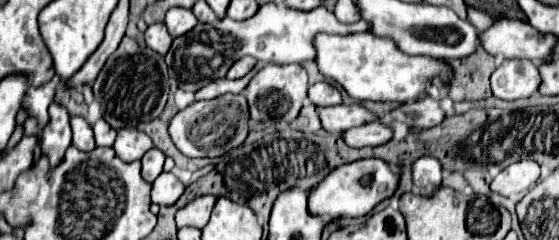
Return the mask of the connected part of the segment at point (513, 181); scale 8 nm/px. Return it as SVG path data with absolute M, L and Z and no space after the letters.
M517 161L503 169L491 183L491 189L503 197L525 193L539 179L539 163Z

